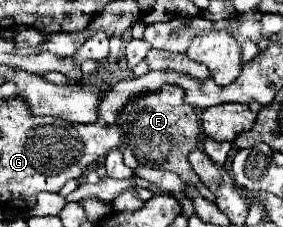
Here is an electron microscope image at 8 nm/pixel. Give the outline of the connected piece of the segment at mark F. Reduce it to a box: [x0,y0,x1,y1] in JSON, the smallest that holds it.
[119,85,215,201]

